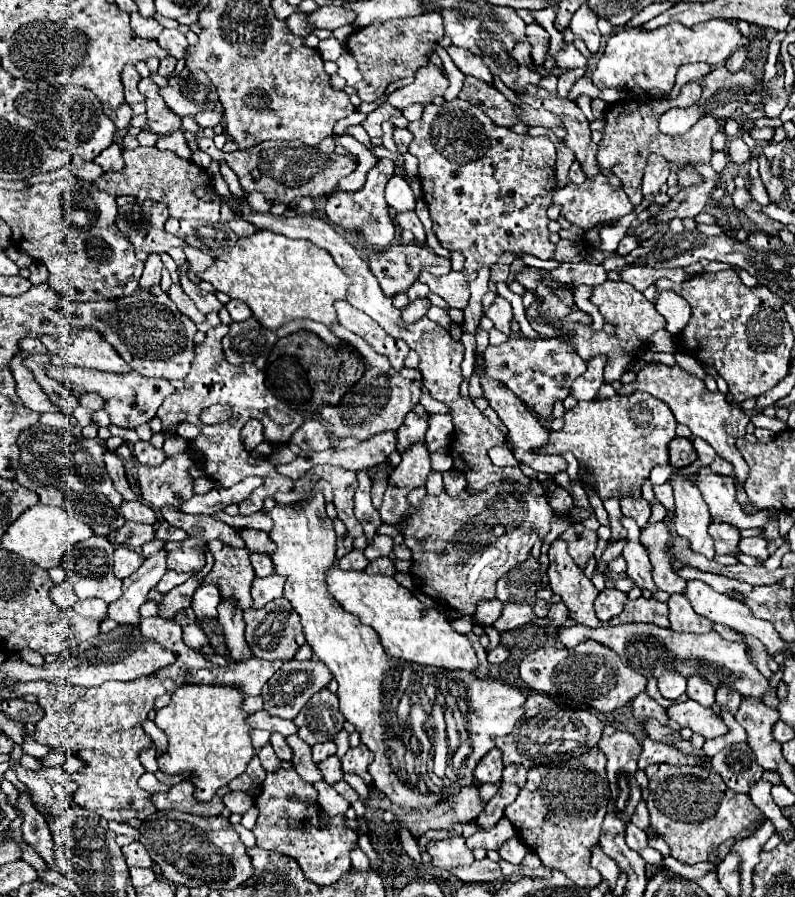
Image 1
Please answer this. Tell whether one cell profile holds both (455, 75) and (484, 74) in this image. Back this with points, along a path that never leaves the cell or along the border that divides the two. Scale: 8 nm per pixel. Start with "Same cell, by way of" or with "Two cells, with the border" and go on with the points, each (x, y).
Two cells, with the border (447, 50), (457, 68), (466, 76)

